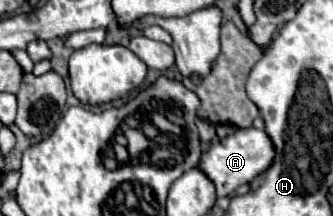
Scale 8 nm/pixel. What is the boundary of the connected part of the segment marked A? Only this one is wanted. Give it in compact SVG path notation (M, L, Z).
M249 127L249 129L237 129L227 139L213 143L211 149L207 153L203 153L199 169L203 173L207 173L207 177L215 183L217 197L225 197L225 195L233 195L239 185L249 183L257 175L267 171L273 163L273 157L275 157L275 147L273 147L273 141L269 139L269 135L263 129Z

